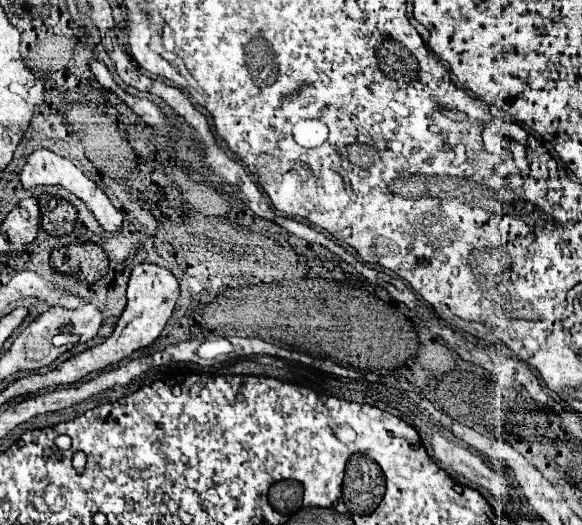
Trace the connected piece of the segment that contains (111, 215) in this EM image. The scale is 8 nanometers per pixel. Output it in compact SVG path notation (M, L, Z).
M41 147L41 149L35 149L35 151L27 157L27 163L25 163L23 171L21 171L21 183L23 183L23 187L33 187L33 185L61 185L61 187L65 187L67 191L75 193L81 201L85 201L85 205L93 211L93 215L97 217L97 221L101 223L103 229L107 229L107 231L117 231L119 225L121 225L121 219L123 219L121 213L111 205L109 197L99 189L99 185L97 185L95 181L91 181L89 177L85 177L85 173L83 173L79 167L75 167L69 159L57 155L57 153L51 151L51 149Z

